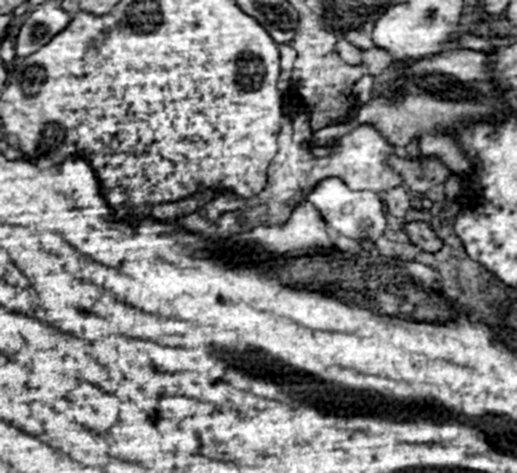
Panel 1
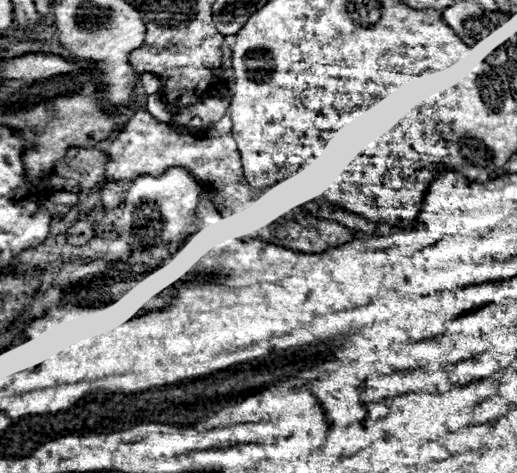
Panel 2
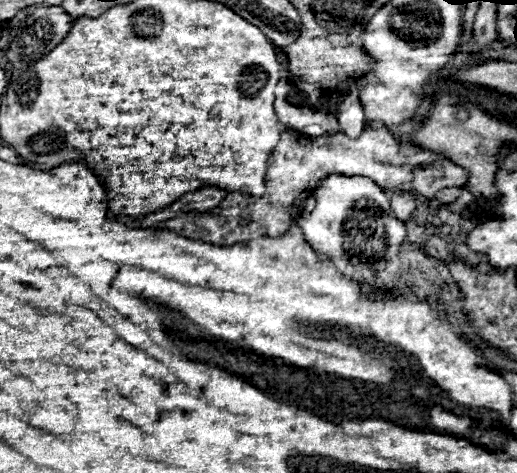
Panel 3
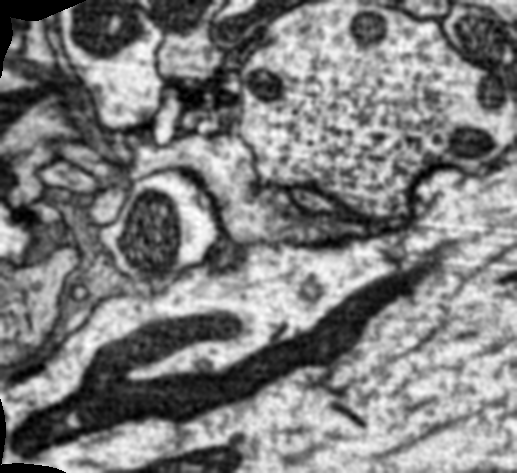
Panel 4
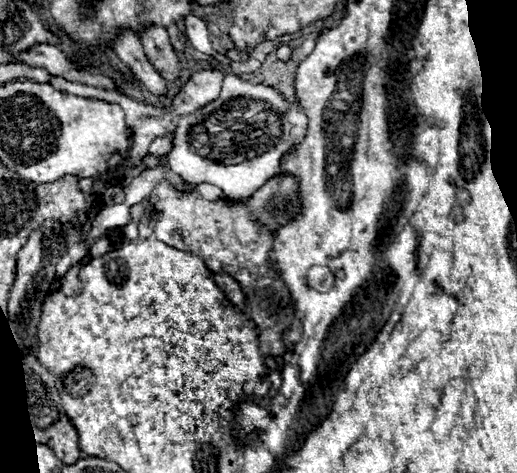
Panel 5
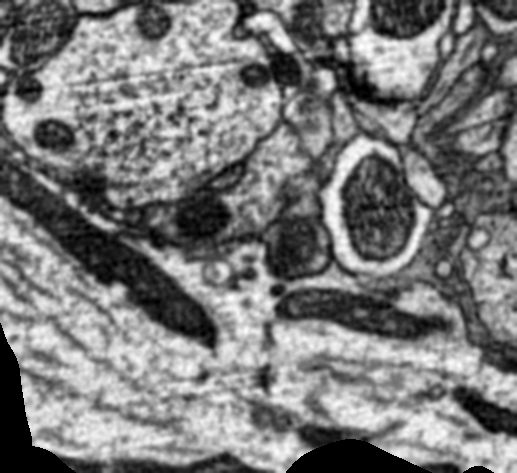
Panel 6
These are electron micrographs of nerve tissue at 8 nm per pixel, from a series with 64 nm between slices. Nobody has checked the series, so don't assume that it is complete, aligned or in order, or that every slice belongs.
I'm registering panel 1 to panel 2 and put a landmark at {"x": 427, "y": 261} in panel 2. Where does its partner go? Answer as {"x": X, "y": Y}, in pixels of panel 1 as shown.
{"x": 98, "y": 247}

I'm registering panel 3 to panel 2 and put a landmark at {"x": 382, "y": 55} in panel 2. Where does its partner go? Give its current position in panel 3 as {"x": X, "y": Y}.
{"x": 128, "y": 64}

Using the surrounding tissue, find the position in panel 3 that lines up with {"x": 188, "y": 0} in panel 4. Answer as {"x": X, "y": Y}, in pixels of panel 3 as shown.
{"x": 328, "y": 0}

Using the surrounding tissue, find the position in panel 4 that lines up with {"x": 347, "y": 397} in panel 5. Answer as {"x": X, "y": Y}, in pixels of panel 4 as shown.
{"x": 432, "y": 294}

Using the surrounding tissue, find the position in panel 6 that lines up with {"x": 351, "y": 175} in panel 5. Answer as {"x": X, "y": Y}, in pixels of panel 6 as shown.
{"x": 317, "y": 317}

